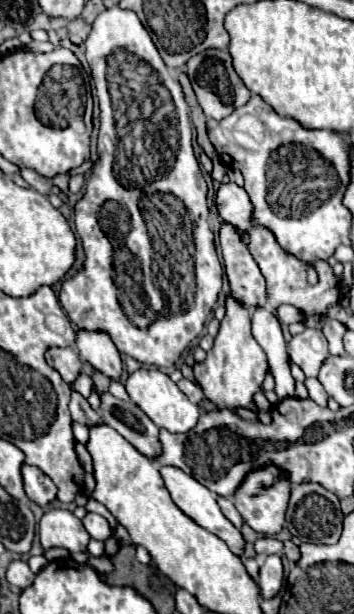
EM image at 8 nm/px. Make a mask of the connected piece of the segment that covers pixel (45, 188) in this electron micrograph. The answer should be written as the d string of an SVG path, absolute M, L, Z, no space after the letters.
M21 168L19 174L23 176L23 180L25 180L33 190L37 190L37 192L41 192L41 194L49 194L49 192L51 192L53 182L51 182L49 178L45 178L45 176L41 176L39 172L35 172L35 170L31 170L31 168Z

